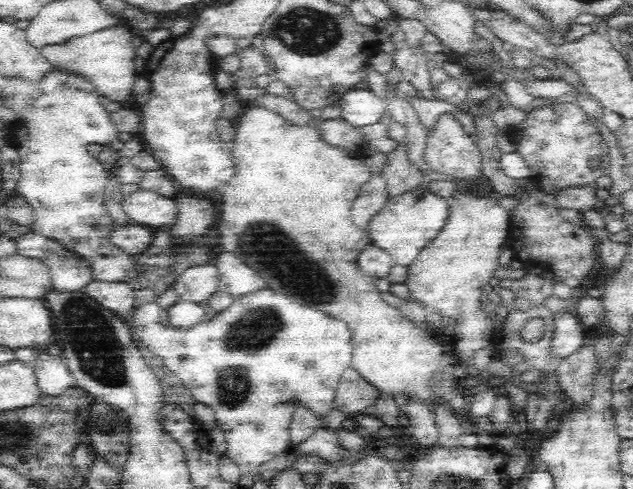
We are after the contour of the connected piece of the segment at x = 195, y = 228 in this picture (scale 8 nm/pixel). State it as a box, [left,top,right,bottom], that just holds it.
[171,190,214,237]

